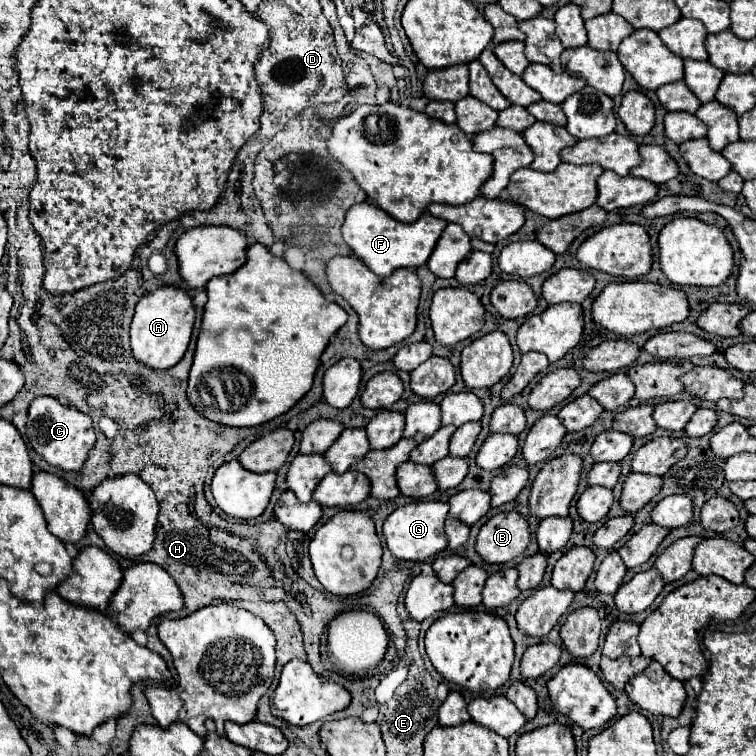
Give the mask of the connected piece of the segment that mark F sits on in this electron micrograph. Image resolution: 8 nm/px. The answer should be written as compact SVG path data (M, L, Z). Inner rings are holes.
M364 202L354 204L344 220L342 236L346 244L352 248L352 252L376 274L390 276L398 268L418 268L424 266L440 238L440 234L446 228L446 220L440 220L430 214L422 214L420 220L412 224L404 224L394 220L390 214L386 214L382 208Z

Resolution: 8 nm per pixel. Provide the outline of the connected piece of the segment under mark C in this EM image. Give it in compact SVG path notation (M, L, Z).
M38 396L32 400L32 404L28 408L26 434L28 434L30 448L36 450L46 462L50 462L52 466L58 466L62 470L80 470L82 464L86 462L88 452L92 450L92 446L96 442L90 416L80 410L60 404L52 396Z

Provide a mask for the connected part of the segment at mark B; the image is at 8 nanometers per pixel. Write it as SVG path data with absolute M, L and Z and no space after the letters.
M516 512L494 514L478 532L476 550L488 564L504 564L522 556L530 542L528 520Z

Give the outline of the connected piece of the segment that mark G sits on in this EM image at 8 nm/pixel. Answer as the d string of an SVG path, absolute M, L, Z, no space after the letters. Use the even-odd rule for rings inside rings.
M412 502L396 508L384 522L384 536L390 552L402 560L426 560L442 550L446 550L448 540L444 534L444 520L448 516L446 502Z

